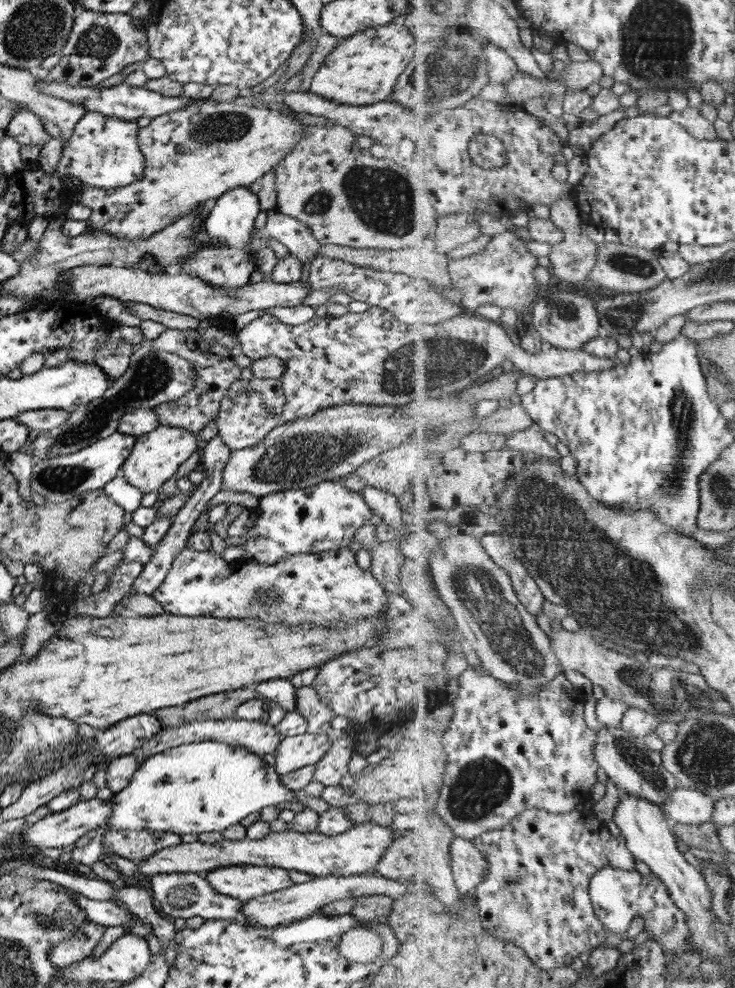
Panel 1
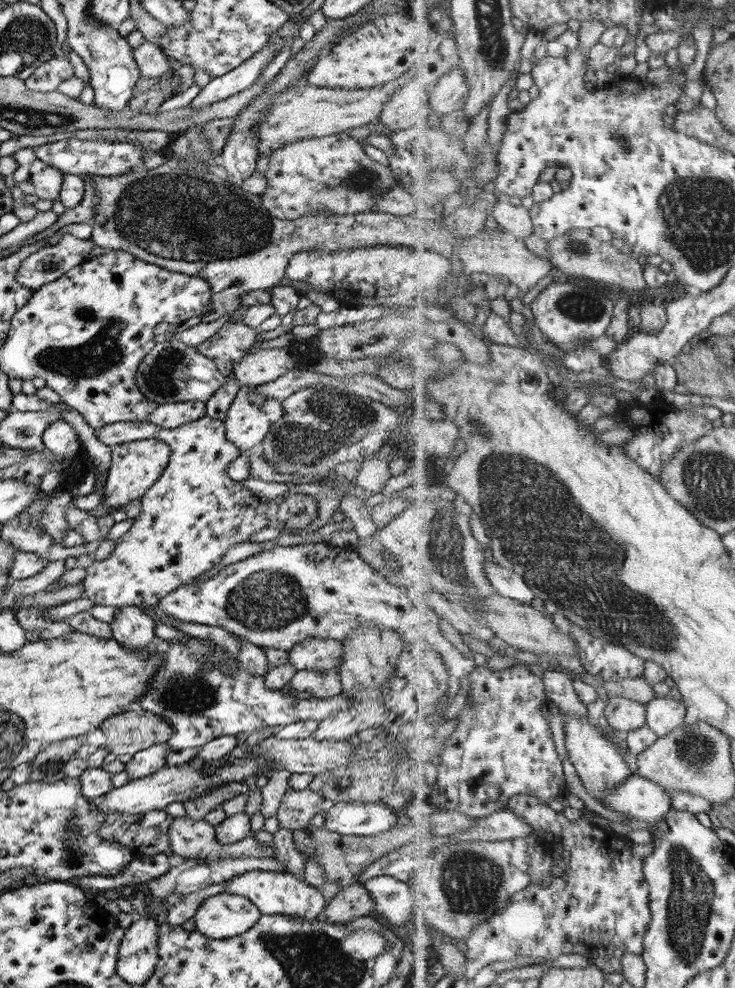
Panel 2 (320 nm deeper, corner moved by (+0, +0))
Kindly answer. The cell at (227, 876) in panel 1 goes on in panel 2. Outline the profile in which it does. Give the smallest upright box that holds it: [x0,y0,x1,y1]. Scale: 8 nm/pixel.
[223,870,327,921]

